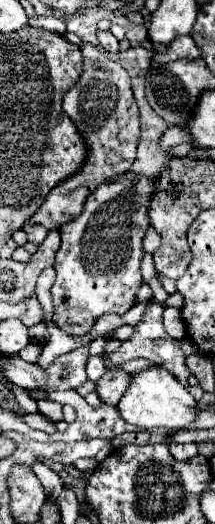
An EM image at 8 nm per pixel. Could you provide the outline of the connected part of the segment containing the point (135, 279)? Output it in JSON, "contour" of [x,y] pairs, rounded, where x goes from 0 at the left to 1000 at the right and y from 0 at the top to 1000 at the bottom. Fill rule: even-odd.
{"contour":[[[577,330],[447,357],[391,387],[363,418],[279,433],[288,468],[260,483],[260,536],[242,567],[260,582],[260,620],[316,639],[400,639],[456,605],[493,597],[577,601],[660,544],[651,494],[660,452],[688,426],[688,372],[707,342],[670,334]]]}

